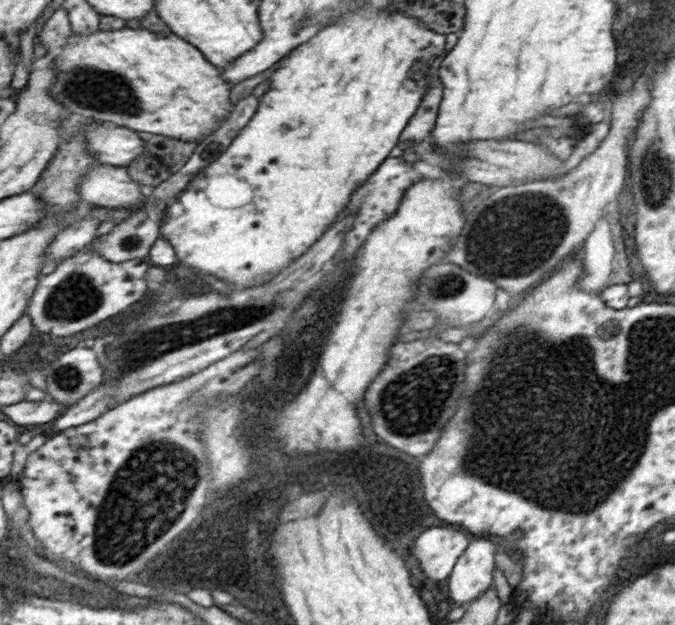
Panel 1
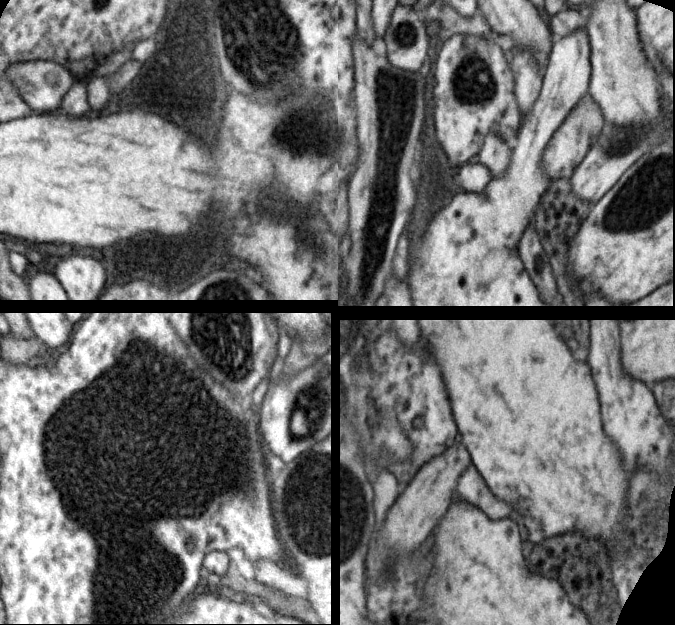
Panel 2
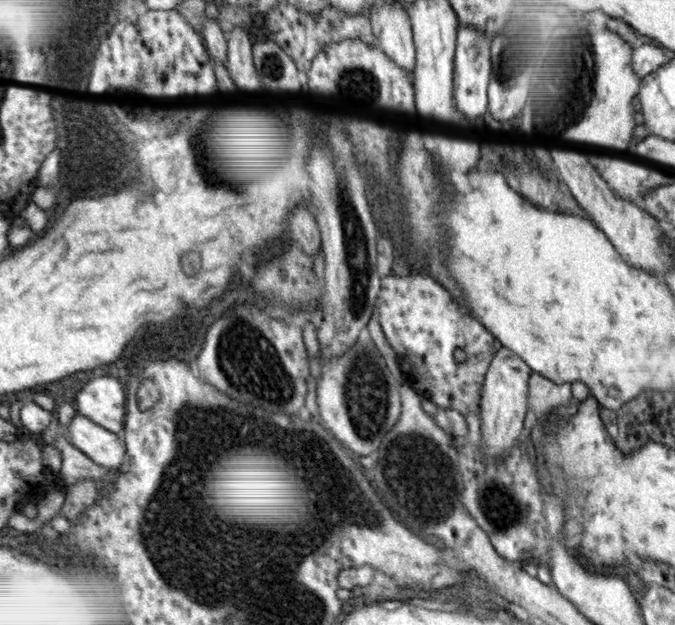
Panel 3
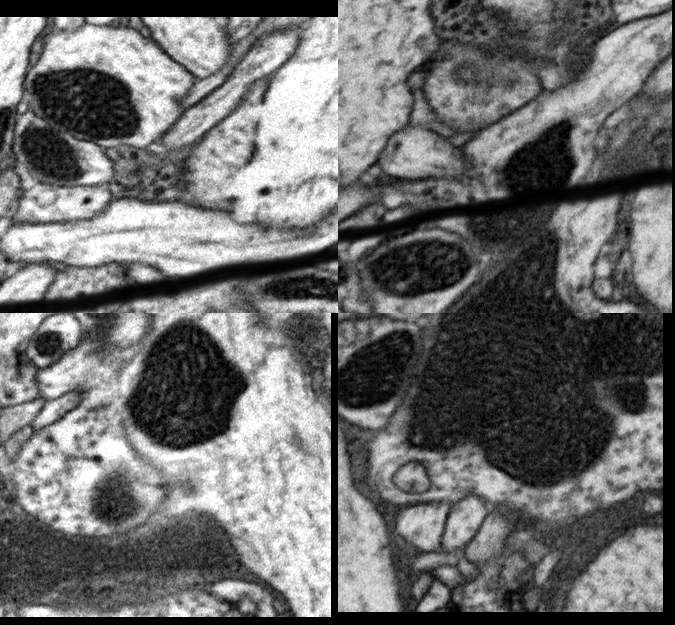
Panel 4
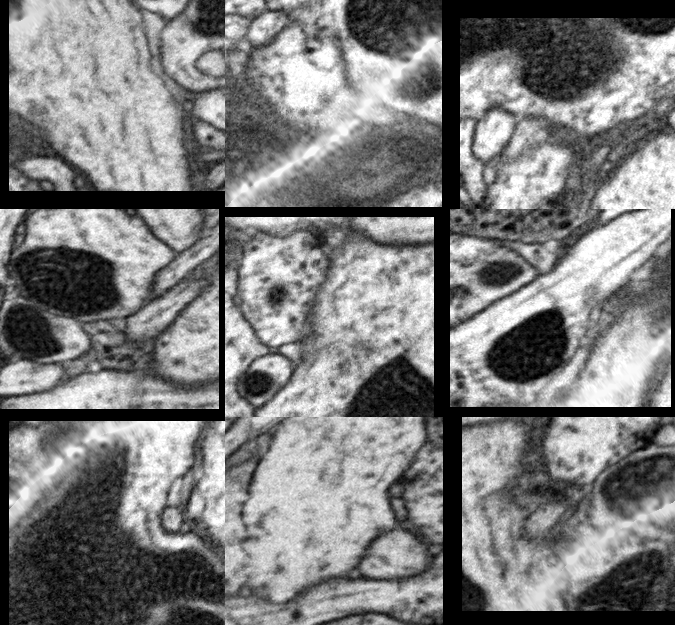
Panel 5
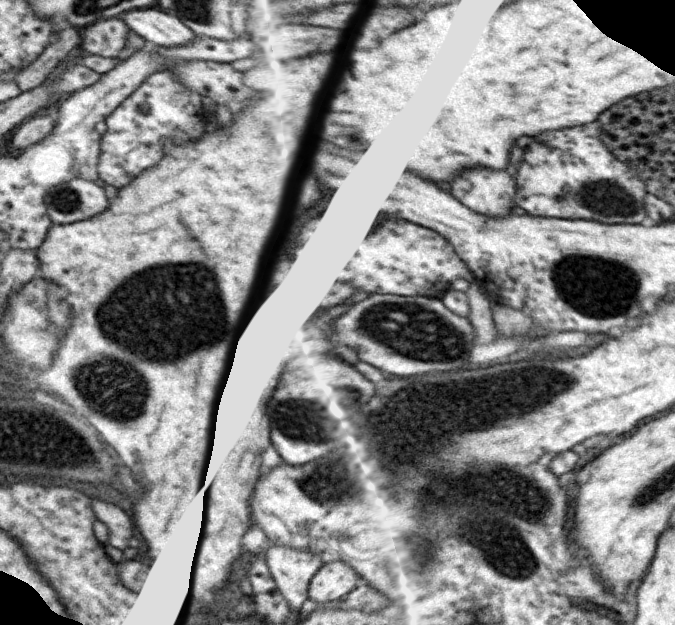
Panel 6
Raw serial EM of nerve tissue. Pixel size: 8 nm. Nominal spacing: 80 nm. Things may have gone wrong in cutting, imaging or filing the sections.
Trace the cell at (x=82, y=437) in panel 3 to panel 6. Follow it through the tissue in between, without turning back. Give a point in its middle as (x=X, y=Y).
(x=333, y=582)

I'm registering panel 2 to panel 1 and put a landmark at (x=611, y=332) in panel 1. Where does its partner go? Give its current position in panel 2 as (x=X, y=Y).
(x=187, y=544)

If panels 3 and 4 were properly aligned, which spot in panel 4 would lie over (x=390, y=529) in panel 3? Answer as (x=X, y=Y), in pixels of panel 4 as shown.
(x=556, y=239)

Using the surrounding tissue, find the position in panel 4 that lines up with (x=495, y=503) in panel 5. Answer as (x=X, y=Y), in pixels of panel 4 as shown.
(x=260, y=299)

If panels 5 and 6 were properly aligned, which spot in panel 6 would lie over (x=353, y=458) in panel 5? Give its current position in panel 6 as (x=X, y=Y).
(x=515, y=98)

